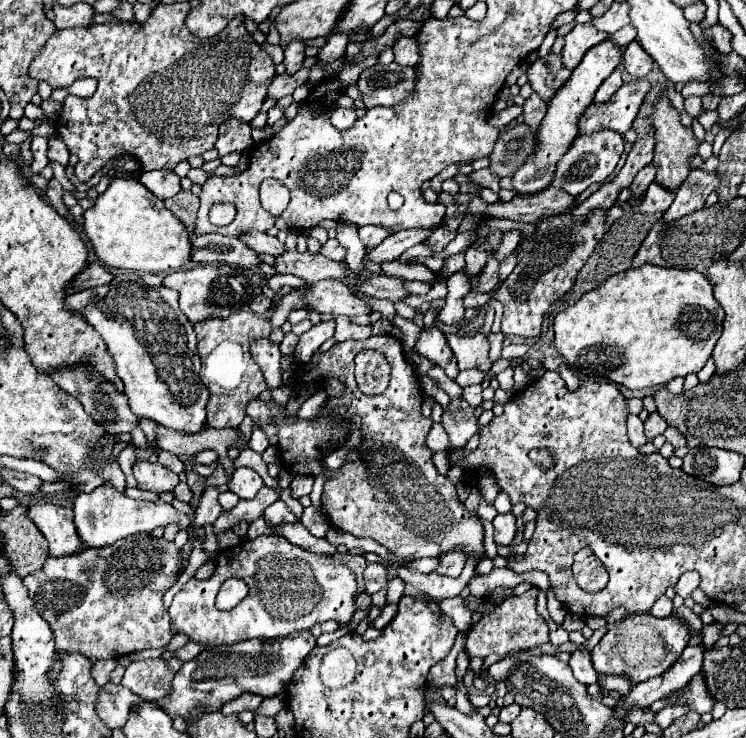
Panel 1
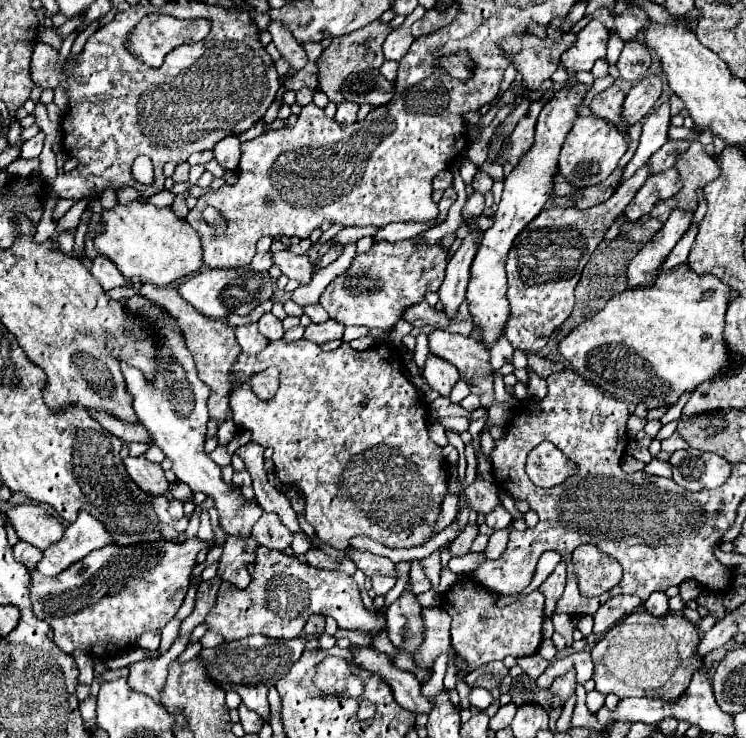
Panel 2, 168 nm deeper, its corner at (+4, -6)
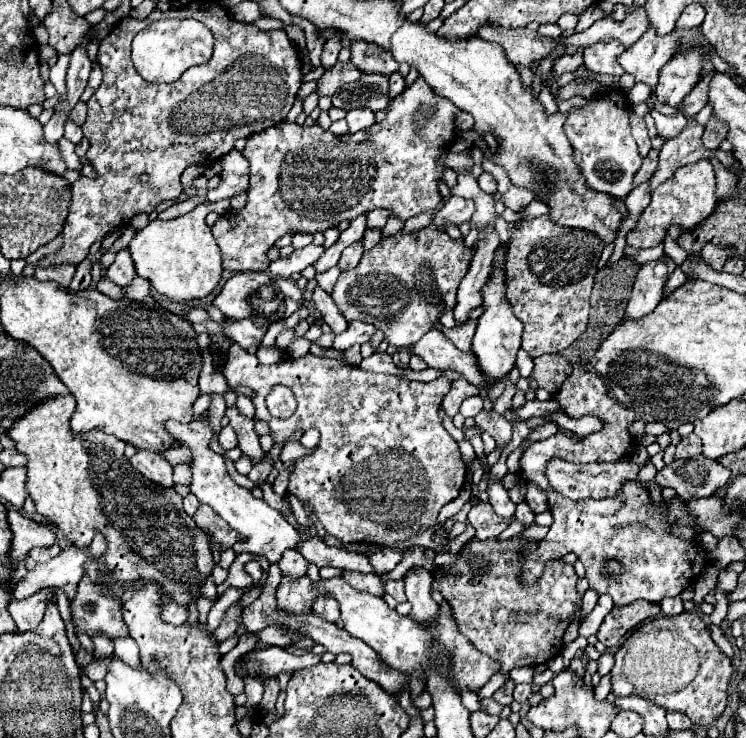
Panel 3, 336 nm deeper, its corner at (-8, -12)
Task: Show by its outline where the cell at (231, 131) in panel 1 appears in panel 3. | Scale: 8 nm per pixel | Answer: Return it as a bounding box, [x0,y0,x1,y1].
[206,150,248,202]

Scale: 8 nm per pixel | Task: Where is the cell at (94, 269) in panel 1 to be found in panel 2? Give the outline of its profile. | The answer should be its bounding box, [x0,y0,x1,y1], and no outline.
[90,254,128,292]

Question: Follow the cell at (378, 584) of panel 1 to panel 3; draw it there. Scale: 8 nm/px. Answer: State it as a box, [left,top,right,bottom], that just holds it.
[386,580,406,602]

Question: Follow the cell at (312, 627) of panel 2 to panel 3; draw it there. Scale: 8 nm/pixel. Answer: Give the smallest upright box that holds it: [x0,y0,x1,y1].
[312,596,340,622]

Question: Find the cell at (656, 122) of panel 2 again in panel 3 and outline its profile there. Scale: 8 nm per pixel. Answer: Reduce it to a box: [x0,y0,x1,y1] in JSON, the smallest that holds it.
[682,74,710,120]

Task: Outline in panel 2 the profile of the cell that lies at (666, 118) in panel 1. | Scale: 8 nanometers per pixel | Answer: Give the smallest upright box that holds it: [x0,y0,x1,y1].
[650,142,720,222]

